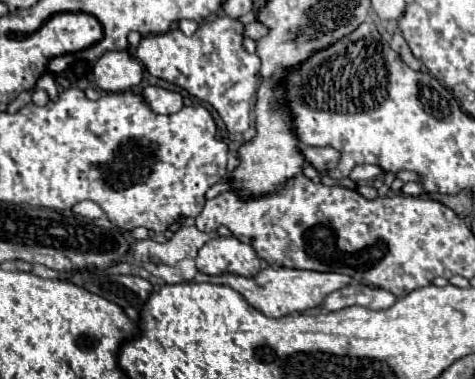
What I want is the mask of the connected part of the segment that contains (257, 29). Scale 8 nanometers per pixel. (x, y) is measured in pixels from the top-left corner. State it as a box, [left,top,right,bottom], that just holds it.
[243,22,267,40]

